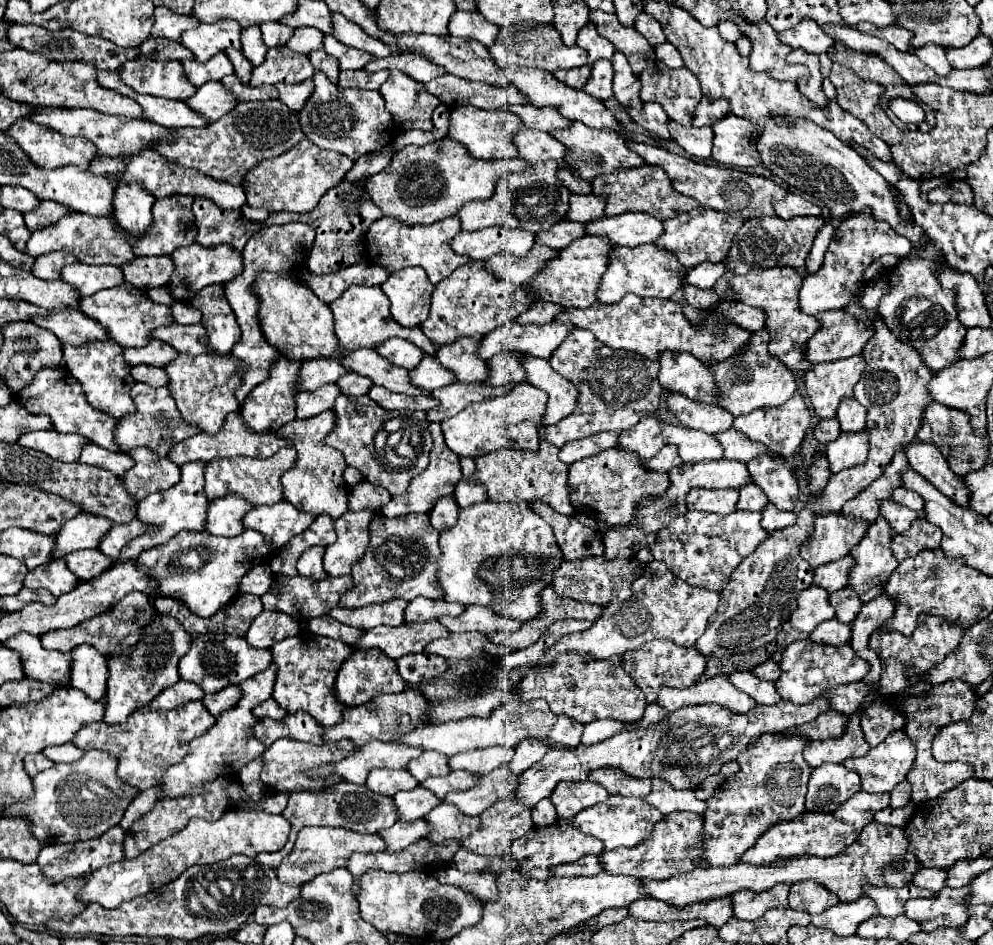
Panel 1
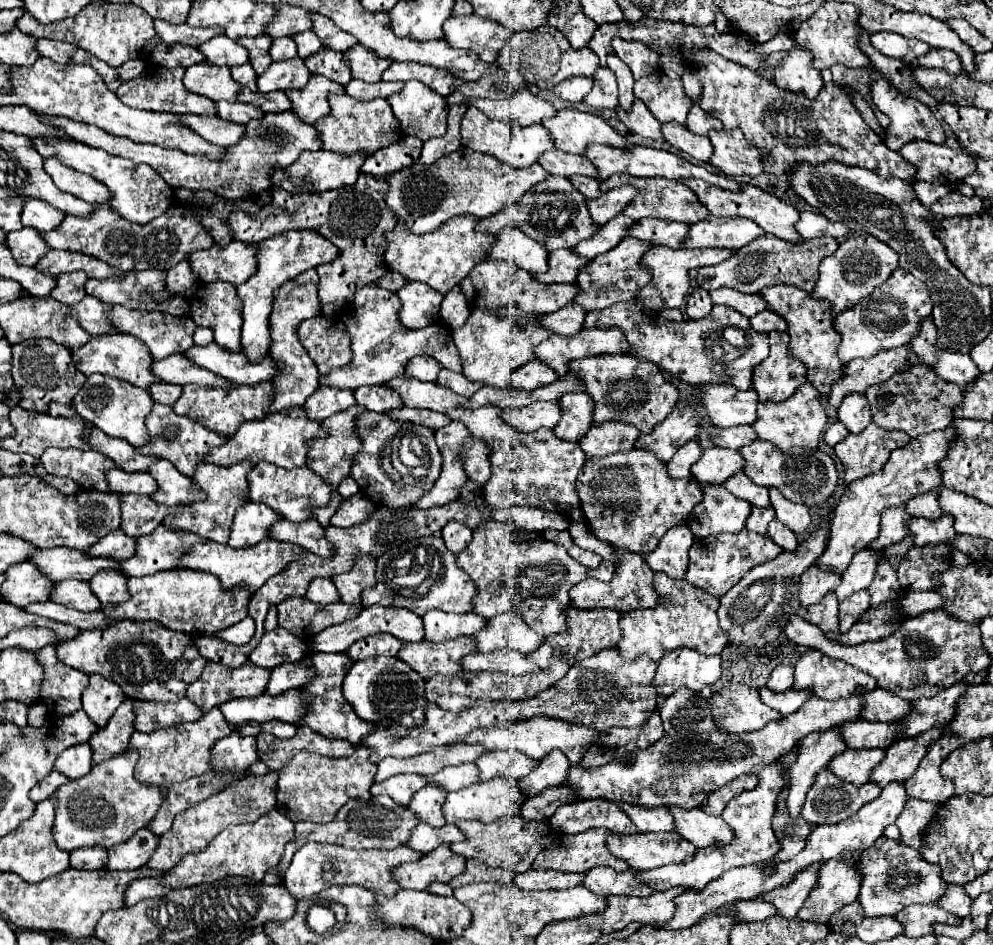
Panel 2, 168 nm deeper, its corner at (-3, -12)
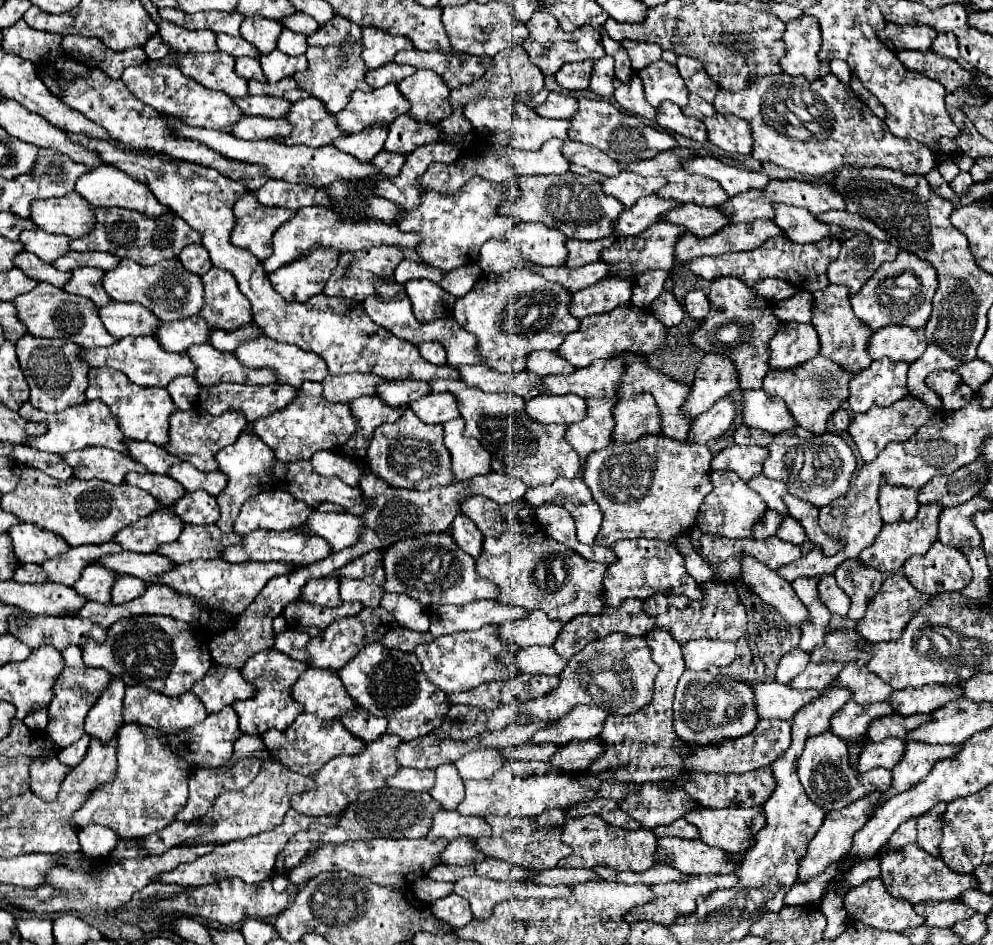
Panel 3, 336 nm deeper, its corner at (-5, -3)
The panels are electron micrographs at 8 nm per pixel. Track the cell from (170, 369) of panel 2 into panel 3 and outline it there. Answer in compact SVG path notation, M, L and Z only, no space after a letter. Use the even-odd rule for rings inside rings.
M194 344L186 350L190 360L196 364L194 380L198 384L220 384L220 382L240 382L240 384L272 384L272 372L260 372L254 368L244 368L236 364L232 352L220 352L210 344Z

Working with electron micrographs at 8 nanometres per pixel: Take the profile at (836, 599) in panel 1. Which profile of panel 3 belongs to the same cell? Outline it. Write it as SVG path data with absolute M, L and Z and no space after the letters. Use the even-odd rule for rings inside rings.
M856 558L856 560L848 560L848 564L838 568L836 582L852 600L848 618L860 620L864 616L866 604L880 590L884 582L884 574L876 572L874 568L864 568Z

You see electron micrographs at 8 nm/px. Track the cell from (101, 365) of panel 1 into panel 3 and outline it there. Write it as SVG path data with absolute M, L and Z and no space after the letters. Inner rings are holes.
M90 368L88 378L90 378L90 384L86 388L86 402L92 402L92 400L104 402L110 408L110 412L116 416L118 428L124 432L126 438L146 440L158 446L164 446L168 442L168 416L176 406L168 396L166 388L138 386L130 382L122 372L112 368Z

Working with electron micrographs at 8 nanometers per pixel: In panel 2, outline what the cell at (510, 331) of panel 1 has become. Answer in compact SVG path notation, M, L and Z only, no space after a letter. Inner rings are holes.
M618 327L584 329L572 337L552 335L548 341L544 341L534 349L536 357L548 367L552 367L560 377L568 375L570 361L574 359L604 353L626 353L626 351L628 345Z

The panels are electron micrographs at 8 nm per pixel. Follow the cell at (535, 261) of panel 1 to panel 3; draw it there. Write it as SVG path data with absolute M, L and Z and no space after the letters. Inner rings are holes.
M616 236L592 240L592 242L586 242L586 240L566 240L566 250L568 250L566 268L580 268L584 264L596 262L600 258L602 248L606 248L614 240L616 240Z

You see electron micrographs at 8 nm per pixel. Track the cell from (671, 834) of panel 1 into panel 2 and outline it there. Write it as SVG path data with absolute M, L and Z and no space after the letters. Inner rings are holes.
M610 867L588 869L584 873L582 887L590 889L592 893L602 893L602 895L642 895L646 897L648 893L654 893L648 885L636 879L634 871L616 873Z

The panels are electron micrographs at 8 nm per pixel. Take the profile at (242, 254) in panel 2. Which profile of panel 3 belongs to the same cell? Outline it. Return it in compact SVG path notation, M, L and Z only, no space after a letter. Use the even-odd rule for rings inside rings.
M248 192L236 202L238 224L232 232L232 244L248 250L260 262L272 254L272 232L292 218L286 208L264 208L258 200L252 200Z

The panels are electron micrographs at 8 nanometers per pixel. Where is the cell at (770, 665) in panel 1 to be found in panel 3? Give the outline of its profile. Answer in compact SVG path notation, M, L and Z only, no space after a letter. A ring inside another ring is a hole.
M794 648L790 650L788 654L784 654L778 662L778 668L776 668L776 682L780 684L788 684L794 676L798 676L808 664L808 652L800 650L800 648Z

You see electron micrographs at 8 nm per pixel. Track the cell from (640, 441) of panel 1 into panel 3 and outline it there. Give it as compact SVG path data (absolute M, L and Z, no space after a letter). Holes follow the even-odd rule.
M706 354L698 364L696 380L682 406L684 418L686 420L698 418L702 412L710 410L716 400L728 396L736 388L738 384L732 360L724 360L724 356L716 354Z

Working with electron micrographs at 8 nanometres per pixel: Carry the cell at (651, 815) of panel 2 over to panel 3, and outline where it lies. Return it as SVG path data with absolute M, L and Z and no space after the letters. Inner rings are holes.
M684 818L680 820L674 820L672 824L666 824L666 826L656 826L652 828L654 836L660 838L660 836L678 836L678 838L700 838L700 834L696 832L696 828L692 824L688 824Z

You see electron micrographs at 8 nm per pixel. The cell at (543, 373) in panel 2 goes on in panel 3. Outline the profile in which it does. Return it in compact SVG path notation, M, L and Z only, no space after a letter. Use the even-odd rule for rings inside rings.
M532 352L526 360L526 372L538 374L538 376L548 376L548 374L572 374L576 368L568 364L566 360L560 360L556 352Z

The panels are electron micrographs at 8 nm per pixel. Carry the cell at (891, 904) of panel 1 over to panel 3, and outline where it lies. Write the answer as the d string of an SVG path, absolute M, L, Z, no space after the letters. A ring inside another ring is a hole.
M960 900L924 902L924 904L916 904L914 908L924 918L926 926L938 926L938 928L950 928L952 924L966 920L974 914L974 910L964 906Z

